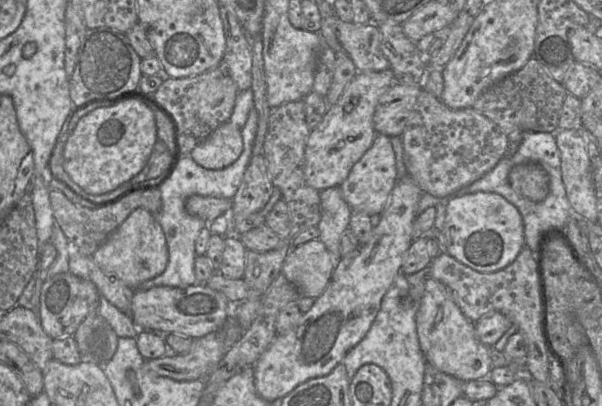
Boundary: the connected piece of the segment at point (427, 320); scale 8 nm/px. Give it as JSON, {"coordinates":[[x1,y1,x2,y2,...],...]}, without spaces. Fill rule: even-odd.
{"coordinates":[[428,277,424,287,424,294,416,312,416,328,426,362,463,382,488,378,494,368,490,347,477,339,475,324,463,315,445,284]]}

